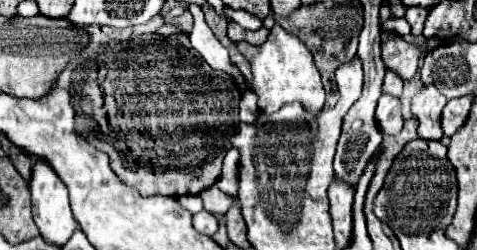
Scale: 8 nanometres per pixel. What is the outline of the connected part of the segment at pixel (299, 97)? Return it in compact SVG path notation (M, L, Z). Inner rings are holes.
M275 25L269 31L269 37L263 45L249 45L249 43L237 43L237 49L245 55L245 59L251 65L253 85L251 91L257 95L257 107L261 113L277 111L281 105L299 101L305 111L315 113L323 109L325 105L325 91L321 83L321 75L313 63L311 51L297 39L297 35L289 35L283 31L281 25Z

